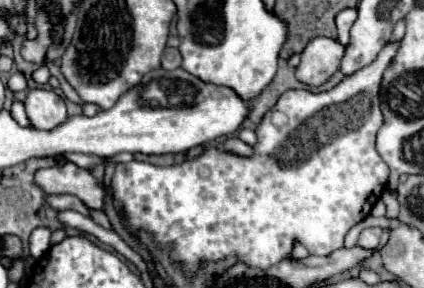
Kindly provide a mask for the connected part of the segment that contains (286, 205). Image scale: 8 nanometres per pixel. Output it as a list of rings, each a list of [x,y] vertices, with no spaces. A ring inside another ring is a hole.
[[[400,41],[386,43],[368,67],[348,75],[330,91],[310,93],[296,89],[282,93],[276,105],[266,111],[264,119],[256,127],[258,143],[254,145],[252,157],[238,157],[234,153],[208,149],[192,161],[170,167],[154,167],[138,161],[118,163],[112,177],[114,205],[116,209],[124,207],[128,215],[128,231],[146,229],[154,233],[156,241],[162,245],[174,245],[174,259],[190,271],[198,267],[200,259],[218,261],[226,255],[236,255],[246,265],[268,269],[292,253],[294,239],[302,241],[312,255],[330,255],[340,249],[348,229],[370,213],[388,183],[388,167],[376,153],[374,141],[378,129],[382,127],[378,95],[380,81],[384,69],[398,53],[398,47]],[[328,115],[344,117],[344,127],[338,127],[338,135],[334,131],[326,131],[328,127],[324,125],[328,125],[328,121],[324,117]]]

